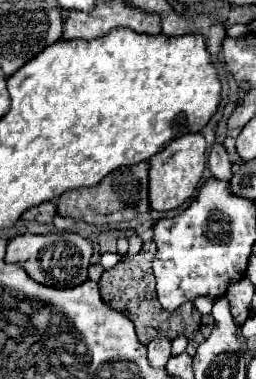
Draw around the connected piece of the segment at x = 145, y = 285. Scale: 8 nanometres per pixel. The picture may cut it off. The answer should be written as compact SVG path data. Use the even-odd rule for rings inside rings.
M145 242L139 254L135 254L131 258L121 258L115 268L105 270L99 280L101 298L113 310L129 312L129 320L135 324L135 332L137 332L137 338L141 344L149 344L149 340L155 340L157 336L167 336L173 340L181 334L185 334L191 340L201 326L201 314L193 306L193 302L181 304L175 312L167 312L161 308L157 294L155 294L155 278L151 272L153 256L155 256L155 244Z

